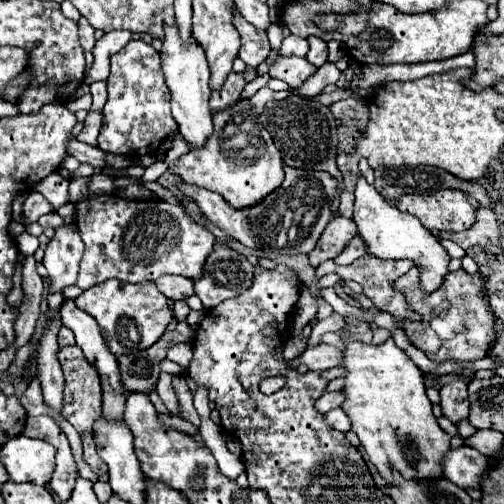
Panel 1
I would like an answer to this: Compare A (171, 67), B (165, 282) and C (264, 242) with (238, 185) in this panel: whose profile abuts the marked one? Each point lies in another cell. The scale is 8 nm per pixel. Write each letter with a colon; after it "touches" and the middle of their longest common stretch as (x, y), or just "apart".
A: touches (211, 132)
B: apart
C: touches (228, 201)

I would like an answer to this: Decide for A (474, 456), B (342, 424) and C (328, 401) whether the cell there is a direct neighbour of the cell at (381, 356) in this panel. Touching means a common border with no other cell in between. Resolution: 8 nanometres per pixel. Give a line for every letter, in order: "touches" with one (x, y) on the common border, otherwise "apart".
A: touches (440, 462)
B: touches (347, 416)
C: touches (343, 397)

